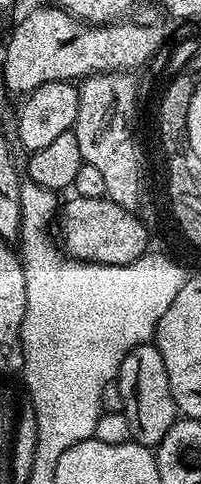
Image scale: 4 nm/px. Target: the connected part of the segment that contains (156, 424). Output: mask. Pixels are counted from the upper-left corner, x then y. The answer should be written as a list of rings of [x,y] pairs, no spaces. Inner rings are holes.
[[[149,342],[132,348],[118,367],[116,382],[120,389],[120,397],[124,397],[124,411],[128,417],[131,440],[139,443],[141,447],[157,448],[180,415],[172,397],[168,369],[164,369],[164,357],[160,357],[157,345]]]

